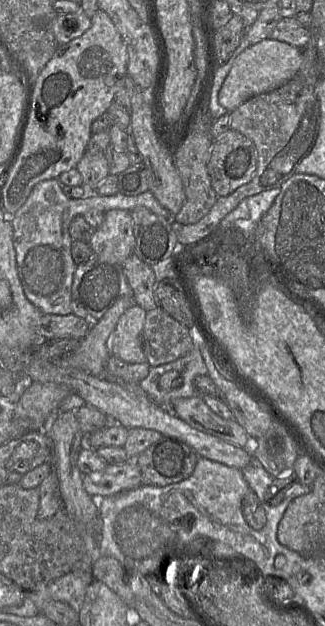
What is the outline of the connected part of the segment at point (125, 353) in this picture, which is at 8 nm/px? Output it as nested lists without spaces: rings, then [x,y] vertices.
[[[133,304],[122,314],[107,342],[109,356],[118,357],[126,363],[146,362],[142,345],[146,312]]]

